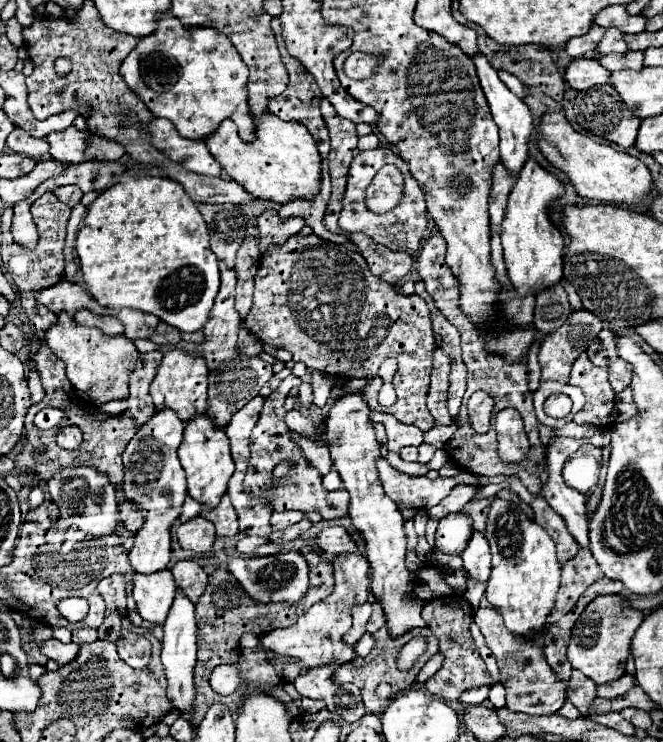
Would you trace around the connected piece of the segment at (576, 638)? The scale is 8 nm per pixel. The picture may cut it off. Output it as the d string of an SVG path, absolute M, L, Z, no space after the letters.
M622 594L598 596L588 604L588 608L580 614L578 622L572 628L572 638L568 646L568 660L572 668L584 672L596 684L606 684L618 680L626 672L626 662L630 656L630 640L638 630L644 614L638 610L624 608L626 598Z

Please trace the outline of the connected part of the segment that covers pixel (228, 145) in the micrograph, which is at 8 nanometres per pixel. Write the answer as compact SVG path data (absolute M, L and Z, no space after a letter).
M270 112L254 118L254 122L256 142L252 144L246 144L238 138L234 122L222 122L210 140L206 140L210 154L224 168L224 172L254 198L272 200L276 204L286 204L298 198L312 200L320 192L322 178L322 158L312 134L302 124L284 122Z

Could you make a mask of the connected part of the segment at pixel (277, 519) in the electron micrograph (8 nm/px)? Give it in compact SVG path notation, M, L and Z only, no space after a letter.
M296 510L294 512L274 512L272 514L272 528L274 530L284 530L284 528L300 522L302 518L304 518L304 514L296 512Z

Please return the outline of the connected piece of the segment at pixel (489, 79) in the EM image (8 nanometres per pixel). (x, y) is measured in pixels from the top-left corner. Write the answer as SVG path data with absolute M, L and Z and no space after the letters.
M478 52L478 54L472 56L472 60L476 64L480 86L482 86L484 94L486 94L488 104L490 104L494 122L500 128L500 158L502 158L502 164L510 172L510 176L516 178L518 172L522 170L522 164L526 164L526 160L528 160L528 138L530 138L530 132L532 132L532 116L530 116L530 110L528 110L528 106L516 94L512 94L506 88L506 84L498 78L496 70L486 60L486 56L482 56Z

